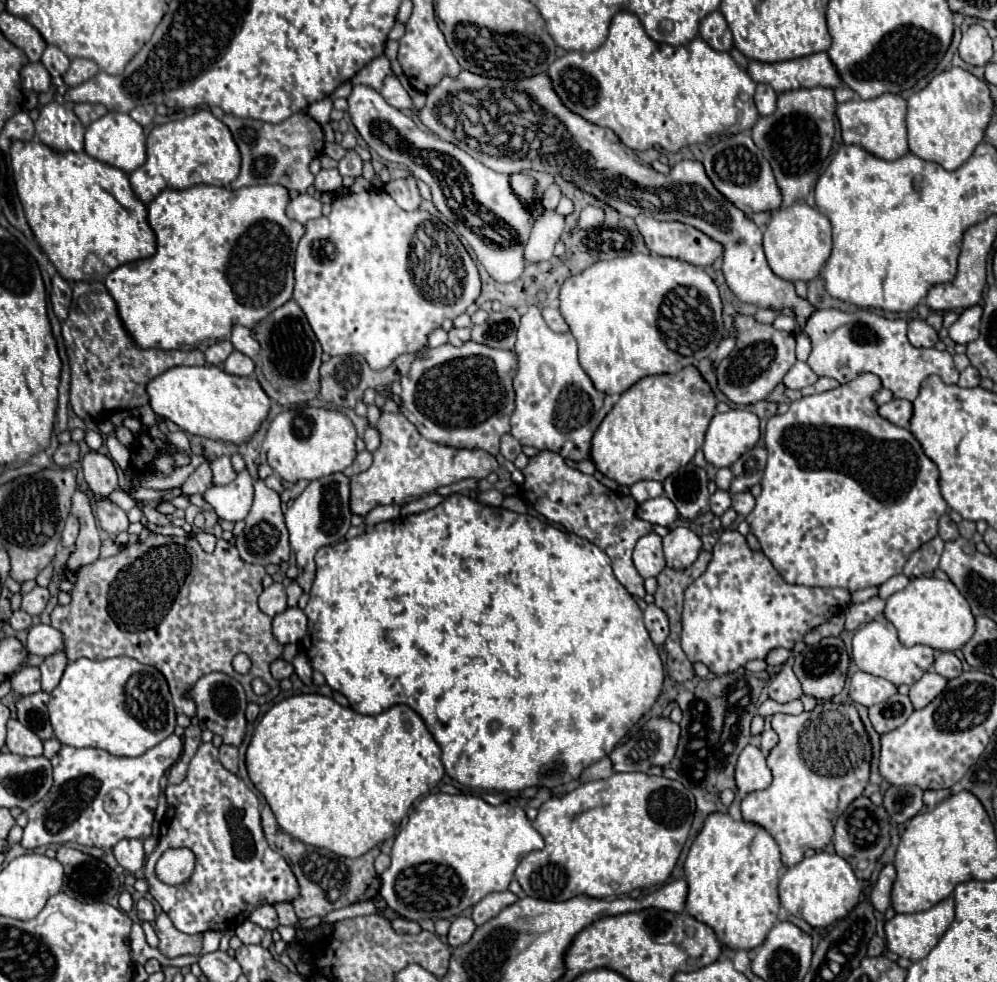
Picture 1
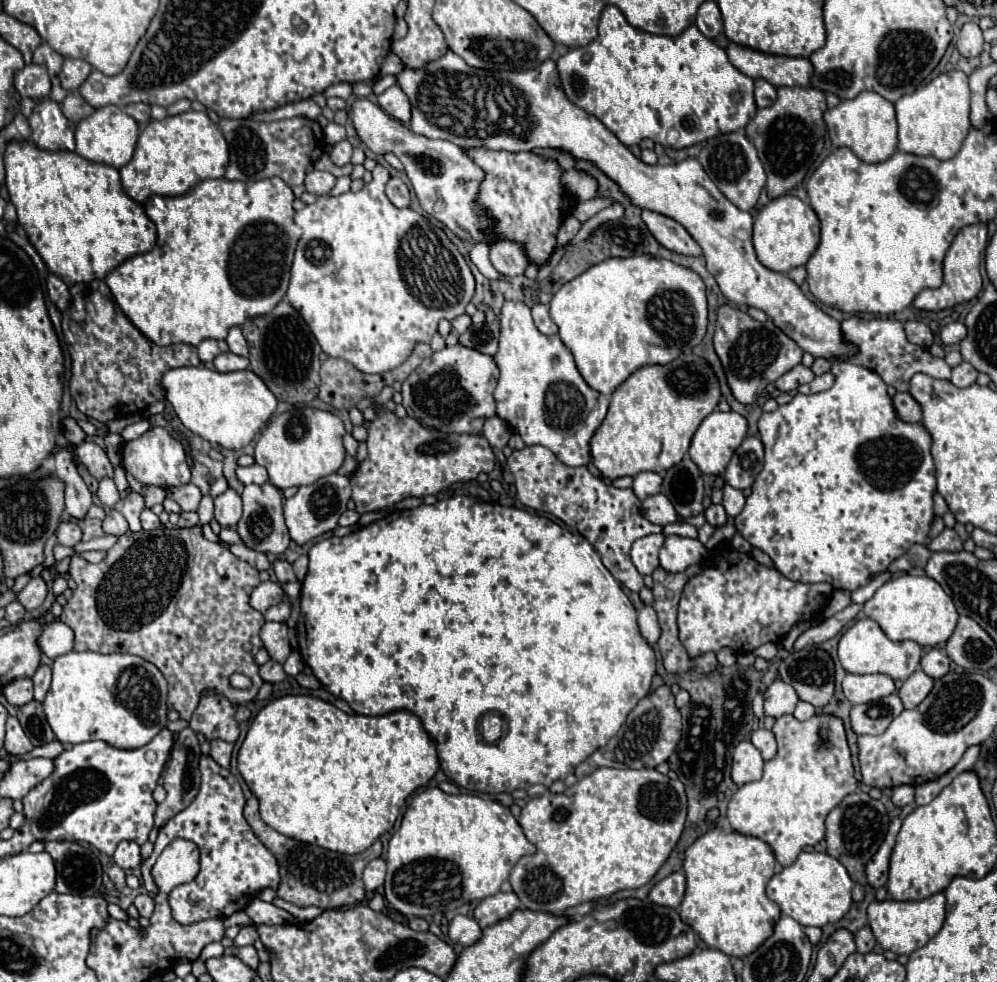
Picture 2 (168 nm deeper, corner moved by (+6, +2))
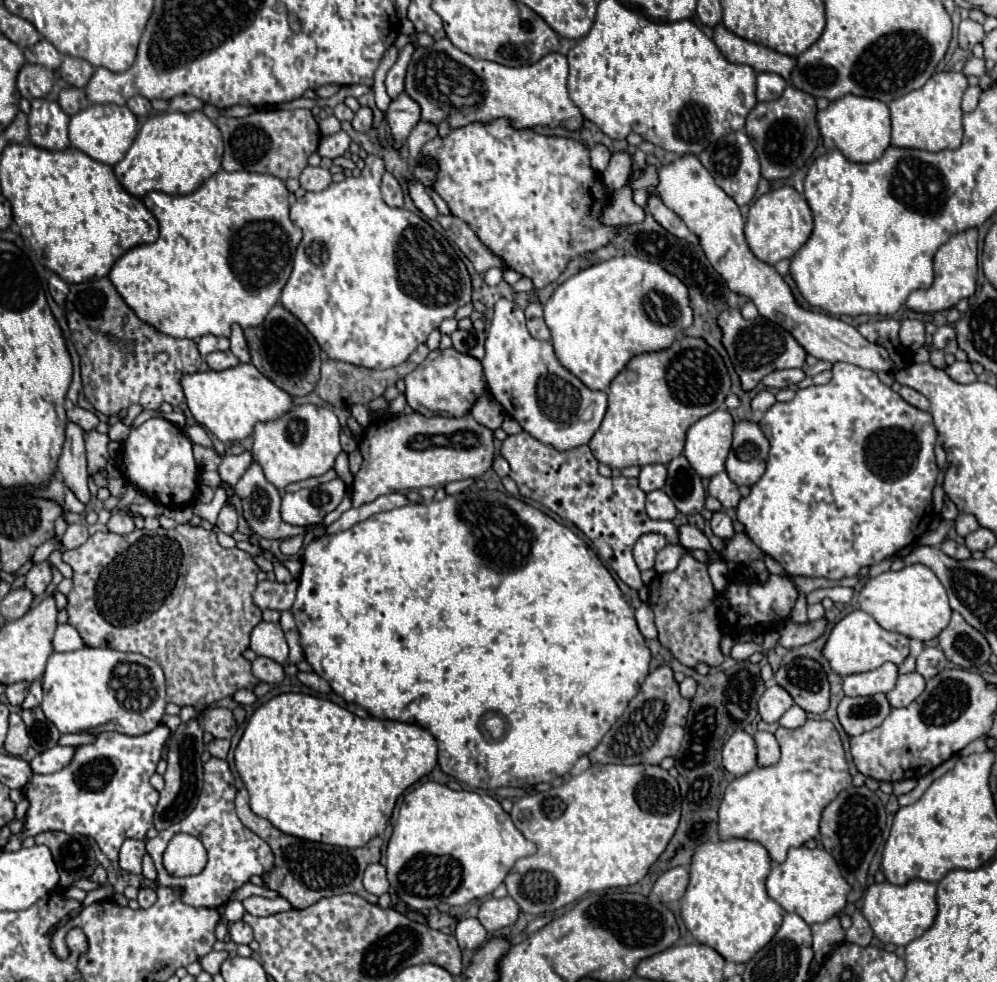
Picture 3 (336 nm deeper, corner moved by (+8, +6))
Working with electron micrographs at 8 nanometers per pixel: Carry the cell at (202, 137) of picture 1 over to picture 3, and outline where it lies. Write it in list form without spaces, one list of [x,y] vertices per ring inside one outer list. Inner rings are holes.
[[[162,112],[144,122],[132,148],[114,166],[114,172],[120,184],[136,198],[144,198],[154,190],[172,196],[190,194],[220,170],[222,152],[224,142],[220,130],[202,112]]]

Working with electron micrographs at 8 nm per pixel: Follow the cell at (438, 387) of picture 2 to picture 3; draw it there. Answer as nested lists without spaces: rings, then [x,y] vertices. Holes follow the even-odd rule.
[[[456,348],[430,352],[428,358],[404,378],[404,382],[406,382],[404,396],[408,400],[408,406],[422,416],[438,416],[438,414],[450,418],[466,416],[472,404],[486,392],[482,362],[476,360],[474,356],[458,352]]]

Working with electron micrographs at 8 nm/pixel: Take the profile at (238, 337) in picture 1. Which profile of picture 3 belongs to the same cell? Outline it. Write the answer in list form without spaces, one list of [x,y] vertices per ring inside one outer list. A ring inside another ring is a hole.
[[[238,324],[232,326],[232,336],[230,336],[230,350],[238,356],[240,362],[250,362],[250,354],[248,354],[248,346],[244,340],[244,332]]]

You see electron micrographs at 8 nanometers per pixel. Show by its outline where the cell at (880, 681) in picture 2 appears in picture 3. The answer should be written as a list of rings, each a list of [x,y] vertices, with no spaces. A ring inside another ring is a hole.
[[[892,662],[882,664],[876,670],[850,674],[844,678],[844,694],[846,696],[874,696],[878,692],[890,692],[896,686],[898,668]]]

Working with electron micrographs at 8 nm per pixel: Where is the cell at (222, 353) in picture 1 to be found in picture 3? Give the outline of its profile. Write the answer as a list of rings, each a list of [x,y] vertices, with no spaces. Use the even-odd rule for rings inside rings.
[[[208,334],[208,336],[202,336],[198,340],[198,350],[200,350],[202,356],[208,356],[210,352],[229,350],[229,348],[230,341],[225,337],[210,336]]]

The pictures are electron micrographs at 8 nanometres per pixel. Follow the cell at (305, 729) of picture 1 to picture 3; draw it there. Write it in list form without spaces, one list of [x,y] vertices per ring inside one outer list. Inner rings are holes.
[[[280,694],[274,696],[272,700],[264,702],[248,720],[248,726],[244,730],[242,740],[236,746],[234,758],[236,758],[236,770],[242,778],[242,782],[248,788],[250,794],[250,806],[252,812],[256,812],[256,816],[270,820],[280,832],[290,834],[290,836],[298,836],[304,840],[312,840],[312,842],[322,842],[322,844],[332,844],[344,848],[360,848],[374,836],[380,836],[386,830],[386,824],[392,816],[392,810],[396,806],[398,796],[412,786],[414,782],[418,782],[422,776],[430,774],[432,768],[436,766],[436,752],[438,752],[438,742],[432,736],[432,732],[428,728],[422,728],[418,724],[406,724],[406,722],[398,722],[398,720],[378,720],[378,718],[358,718],[352,712],[344,710],[343,707],[322,697],[310,696],[310,694]]]

